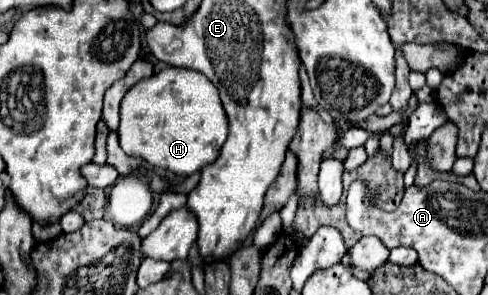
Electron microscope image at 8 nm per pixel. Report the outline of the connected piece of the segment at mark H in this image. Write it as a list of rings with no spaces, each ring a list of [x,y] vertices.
[[[166,67],[160,73],[138,81],[120,105],[120,147],[180,177],[190,177],[218,159],[228,137],[228,119],[218,91],[202,73],[186,67]]]

